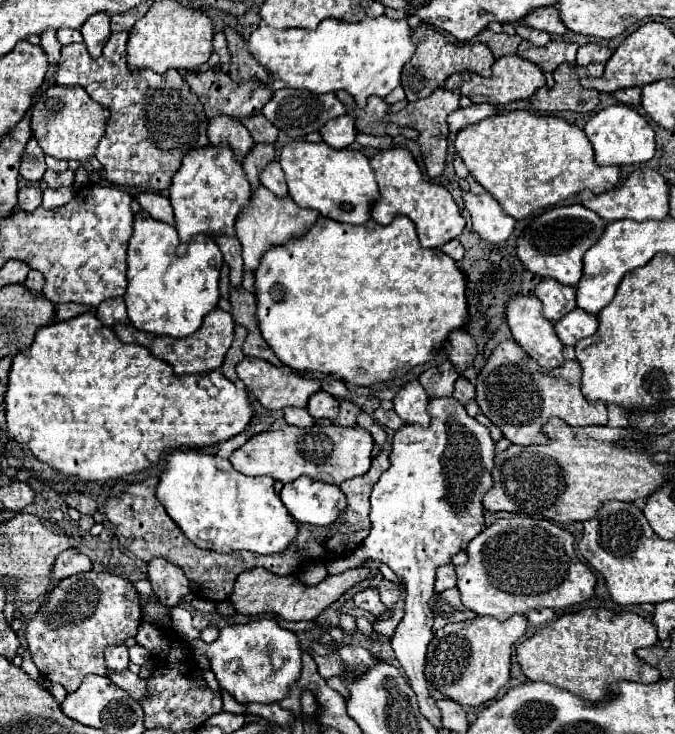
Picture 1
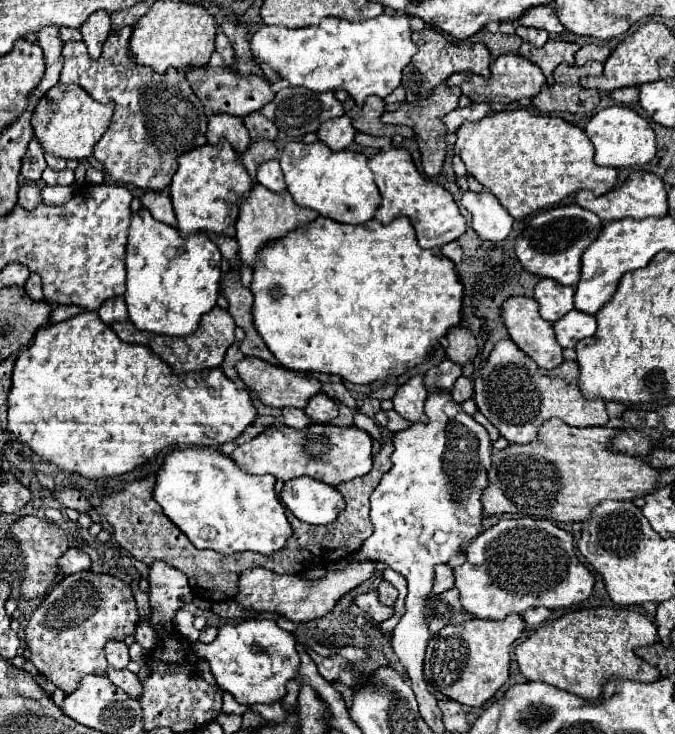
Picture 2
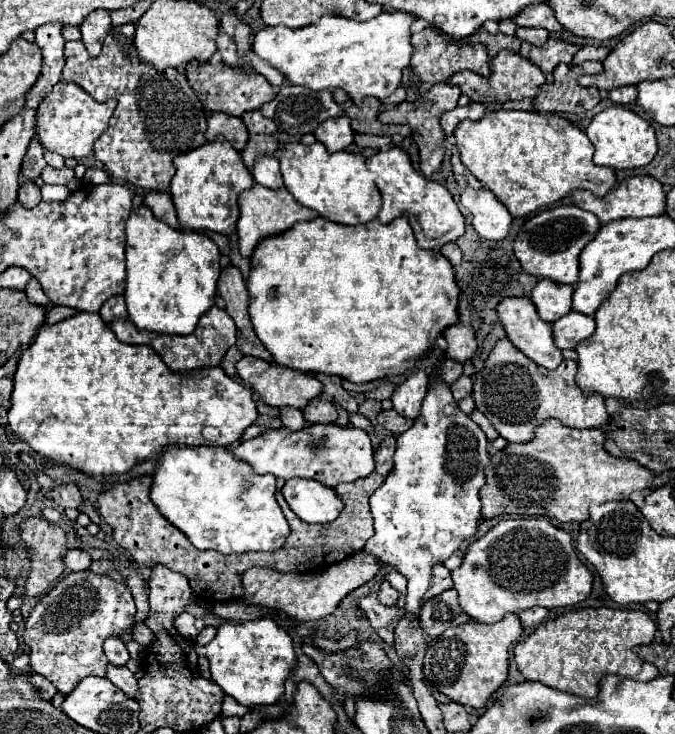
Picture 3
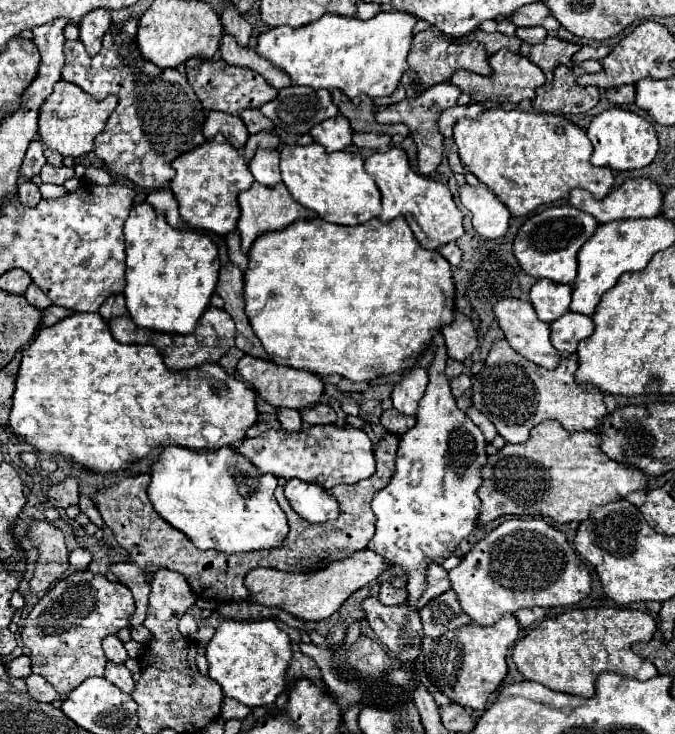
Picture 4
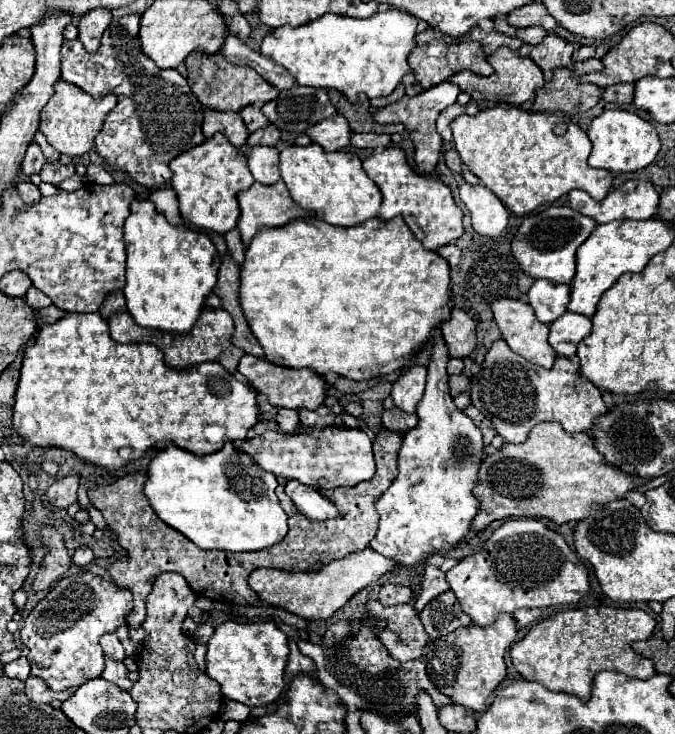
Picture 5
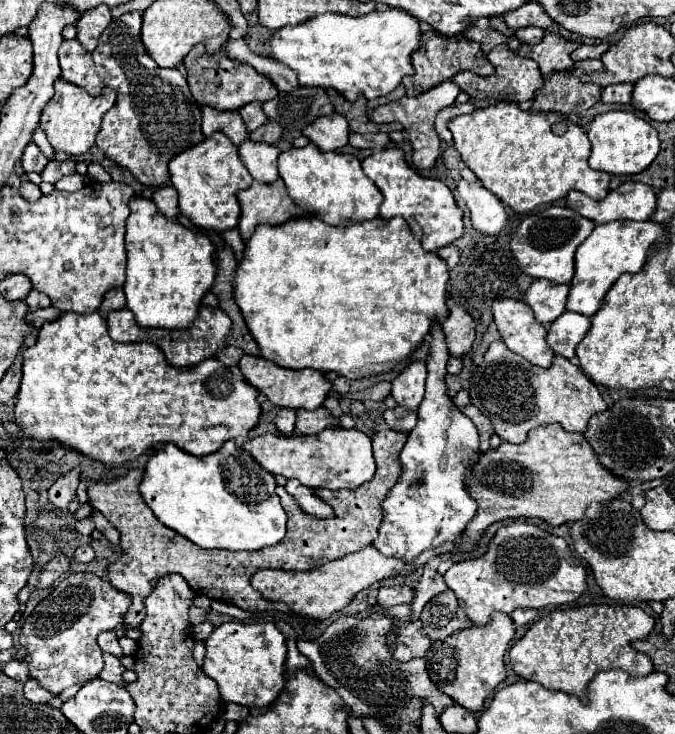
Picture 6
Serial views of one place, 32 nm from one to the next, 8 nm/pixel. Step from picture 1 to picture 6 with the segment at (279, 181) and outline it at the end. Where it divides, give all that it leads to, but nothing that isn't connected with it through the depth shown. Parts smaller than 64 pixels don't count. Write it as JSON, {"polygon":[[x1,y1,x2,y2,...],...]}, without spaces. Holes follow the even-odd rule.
{"polygon":[[244,140,244,144,238,146,238,156,258,182,274,182,278,178,278,156,280,150,266,142,252,142]]}

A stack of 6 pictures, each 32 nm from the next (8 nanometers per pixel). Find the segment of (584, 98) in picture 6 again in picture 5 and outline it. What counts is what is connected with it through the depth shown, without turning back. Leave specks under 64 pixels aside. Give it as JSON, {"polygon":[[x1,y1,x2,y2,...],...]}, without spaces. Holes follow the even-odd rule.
{"polygon":[[558,68,550,82,536,90,534,112,578,114,598,104,602,90,596,84,580,84,580,72,574,68]]}

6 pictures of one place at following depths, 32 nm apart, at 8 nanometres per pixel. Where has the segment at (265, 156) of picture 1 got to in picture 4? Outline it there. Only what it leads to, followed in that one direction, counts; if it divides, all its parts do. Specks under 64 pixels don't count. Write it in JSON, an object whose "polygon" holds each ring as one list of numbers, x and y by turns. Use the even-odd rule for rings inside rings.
{"polygon":[[256,132,256,134,252,134,248,138,246,148,244,148,244,156,246,156,246,160,250,160,254,156,256,148,270,148,270,150,274,150,276,146,278,146,276,132]]}

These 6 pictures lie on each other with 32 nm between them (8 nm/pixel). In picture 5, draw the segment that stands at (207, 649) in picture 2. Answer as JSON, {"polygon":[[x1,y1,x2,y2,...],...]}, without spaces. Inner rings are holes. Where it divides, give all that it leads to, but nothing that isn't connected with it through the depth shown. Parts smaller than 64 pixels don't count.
{"polygon":[[222,622,206,644,206,674,220,684,224,698,248,707,268,706,284,690,284,668,288,664,288,638,274,622]]}

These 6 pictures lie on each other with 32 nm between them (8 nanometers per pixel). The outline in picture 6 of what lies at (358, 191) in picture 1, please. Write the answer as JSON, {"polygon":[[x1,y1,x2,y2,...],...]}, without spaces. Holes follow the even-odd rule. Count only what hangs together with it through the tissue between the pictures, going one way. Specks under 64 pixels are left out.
{"polygon":[[308,144,304,148,292,148,288,152,282,152,278,160,278,170,290,198,304,208,314,210,314,214,328,224,364,222,378,216,382,192,372,180,364,176,360,160,352,154,320,152,314,144]]}

